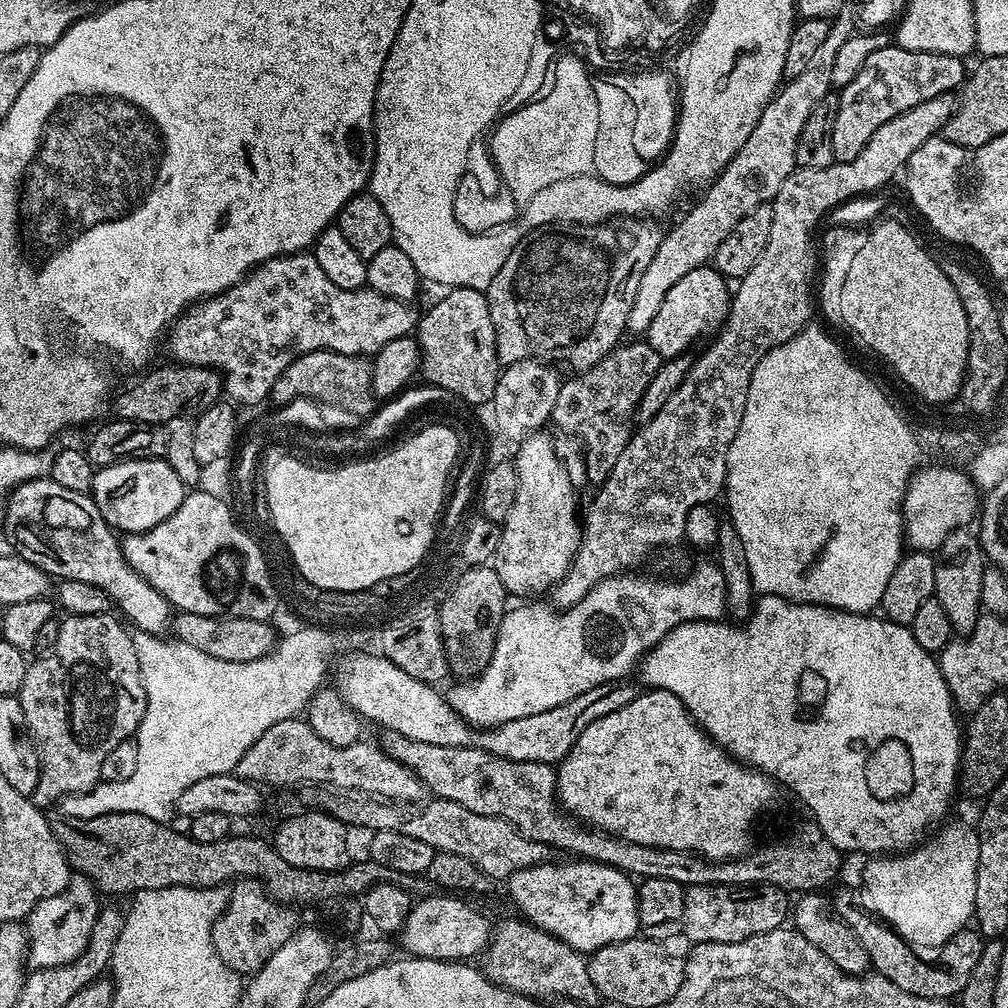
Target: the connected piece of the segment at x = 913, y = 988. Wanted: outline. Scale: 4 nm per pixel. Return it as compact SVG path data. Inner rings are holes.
M842 891L836 897L831 897L830 907L845 924L849 924L856 932L858 942L866 946L868 963L879 975L884 976L898 990L906 990L906 994L914 994L918 998L930 998L931 1000L948 1000L955 997L964 986L964 979L978 966L978 958L982 958L984 940L980 932L965 930L954 937L956 953L952 956L952 972L944 968L935 968L932 964L920 960L921 953L912 945L907 944L891 926L881 922L873 913L865 910L859 903L851 904L845 900L847 893Z

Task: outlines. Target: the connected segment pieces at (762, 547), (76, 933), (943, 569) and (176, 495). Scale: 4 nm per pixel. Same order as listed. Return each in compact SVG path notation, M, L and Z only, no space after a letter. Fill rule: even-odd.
M805 327L803 332L799 332L782 346L770 350L756 364L754 374L750 378L750 390L742 422L738 426L734 440L730 442L727 455L726 516L731 520L741 540L741 550L749 568L749 578L752 579L753 589L760 596L780 596L794 604L819 604L822 608L837 608L839 612L868 614L880 608L880 599L886 590L886 582L890 582L890 574L894 574L906 548L902 509L908 482L918 468L918 449L912 433L913 425L907 424L900 417L899 410L888 401L887 394L862 369L855 368L822 329L812 327Z
M73 879L63 892L54 894L26 917L26 960L33 969L61 967L83 954L101 905L96 904L98 892L87 879Z
M957 530L945 538L938 549L938 563L934 574L936 594L934 599L942 602L942 610L946 610L946 618L950 618L953 629L957 633L967 634L976 626L982 615L980 595L982 594L982 574L986 567L984 549L975 531Z
M164 458L159 460L120 460L99 469L93 475L90 495L95 500L100 517L106 521L109 528L120 534L129 532L145 532L158 526L184 500L186 486L170 470Z

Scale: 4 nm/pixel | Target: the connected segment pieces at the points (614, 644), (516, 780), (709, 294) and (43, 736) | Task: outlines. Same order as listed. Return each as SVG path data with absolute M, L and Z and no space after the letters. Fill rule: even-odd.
M621 574L612 576L606 580L596 584L592 590L577 605L570 606L563 610L553 610L546 606L543 608L540 604L530 604L534 602L524 602L521 608L505 611L504 620L500 624L500 632L496 636L496 645L492 650L492 658L488 665L484 667L484 671L475 677L474 683L464 682L460 687L460 692L456 692L456 706L453 711L457 716L464 717L469 724L473 726L483 726L484 728L495 728L498 724L506 722L514 722L518 718L526 718L530 714L542 714L546 710L554 710L554 706L562 706L566 702L570 702L574 698L578 698L578 694L586 694L586 690L594 690L594 686L602 686L613 682L620 682L625 679L624 676L632 667L641 663L642 657L650 651L651 646L648 645L648 590L656 590L658 579L638 580L634 574Z
M385 731L383 735L382 749L386 755L413 772L433 797L458 802L458 806L466 806L466 810L474 814L497 816L498 819L513 824L526 838L541 839L542 833L532 828L532 823L536 820L535 814L528 812L525 816L519 816L516 811L520 808L523 796L528 800L536 800L539 796L544 800L557 799L553 765L514 762L481 748L430 746L430 742L414 742L414 738L406 738L397 732Z
M705 266L690 270L666 294L662 306L658 306L658 314L654 314L654 322L650 322L646 333L646 342L661 358L682 356L689 351L688 347L699 336L708 331L719 329L728 319L730 307L730 284L715 267Z
M112 614L69 615L67 619L56 636L52 653L29 663L26 678L18 693L24 711L24 723L28 725L40 754L39 795L55 798L95 788L106 756L123 740L135 737L146 714L144 679L129 629L123 623L120 625Z

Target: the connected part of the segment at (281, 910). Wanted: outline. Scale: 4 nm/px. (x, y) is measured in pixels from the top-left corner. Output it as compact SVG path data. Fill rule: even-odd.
M237 881L229 893L223 915L212 927L212 944L223 964L237 974L248 976L257 972L286 943L298 928L295 912L267 894L267 889L253 881Z

